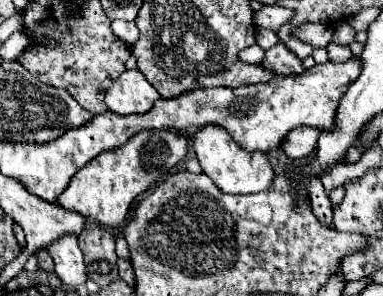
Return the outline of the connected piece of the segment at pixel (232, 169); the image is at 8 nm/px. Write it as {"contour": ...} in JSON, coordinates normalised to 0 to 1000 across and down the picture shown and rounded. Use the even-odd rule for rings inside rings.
{"contour":[[[538,422],[527,429],[507,463],[496,463],[496,483],[507,490],[512,530],[533,571],[533,584],[580,639],[580,652],[601,659],[653,659],[653,652],[679,652],[705,639],[715,618],[715,571],[700,544],[695,524],[684,517],[648,517],[621,483],[601,463],[601,449],[580,429],[564,422]]]}

